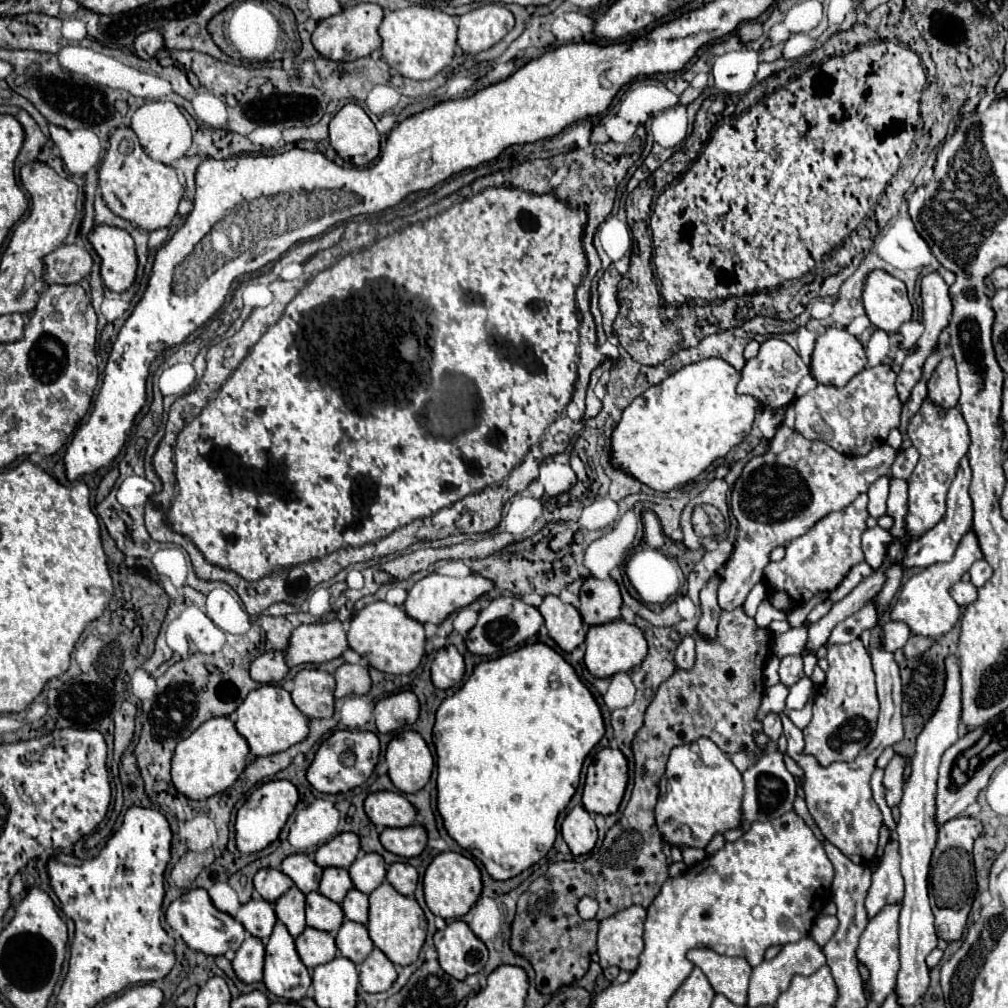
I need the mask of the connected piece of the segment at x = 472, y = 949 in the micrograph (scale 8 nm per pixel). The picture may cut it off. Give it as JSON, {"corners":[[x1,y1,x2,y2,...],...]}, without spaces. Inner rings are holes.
{"corners":[[452,921,444,931,436,931,434,945,440,967,458,981,482,971,488,961,486,945,470,933,464,921]]}

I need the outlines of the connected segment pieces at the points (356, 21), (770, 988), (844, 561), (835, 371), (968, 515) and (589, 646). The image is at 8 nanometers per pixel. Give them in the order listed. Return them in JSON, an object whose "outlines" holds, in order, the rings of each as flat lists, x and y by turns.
{"outlines":[[[358,3,356,7,344,9,338,15,322,19,312,33,314,47,322,53,322,57,330,57,332,61,354,61,360,57,368,57,372,51,380,49,382,39,378,35,378,27,382,23,384,9,376,3]],[[806,935,804,939,800,939,796,943,786,943,774,959,762,961,758,967,754,967,752,979,750,979,750,989,748,989,748,1005,774,1005,778,995,788,989,790,979,794,975,798,975,798,973,810,975,810,973,818,971,824,963,826,963,826,955,824,955,822,947,810,935]],[[860,495,846,509,826,515,818,521,808,533,796,537,786,545,786,555,778,563,770,563,764,571,764,581,772,591,786,591,794,601,808,601,818,591,832,591,840,585,842,577,850,571,852,565,864,561,864,553,860,549,860,537,866,529,866,511,868,495]],[[828,327,822,335,818,335,810,365,810,371,818,383,842,387,864,367,864,347,844,327]],[[968,455,960,461,956,479,950,485,948,491,948,499,946,499,946,513,942,517,940,523,936,523,932,529,928,529,926,533,922,533,918,539,910,541,908,547,904,549,904,557,902,557,902,565,906,569,926,569,934,563,942,563,942,561,950,561,950,557,954,555,954,549,958,547,958,541,962,539,964,533,970,531,972,527,972,499,968,495,968,487,970,487,970,479,972,479,972,469,968,463]],[[622,619,606,623,606,625,596,625,590,627,586,633,586,653,584,653,584,663,590,675,608,679,616,673,630,673,636,665,640,665,646,655,648,655,648,645,642,635,642,631,636,625,630,625]]]}

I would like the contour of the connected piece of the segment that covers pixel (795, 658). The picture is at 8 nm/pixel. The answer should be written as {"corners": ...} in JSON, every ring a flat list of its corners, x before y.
{"corners":[[788,655,780,659,780,681,786,687,792,687,804,677,802,671,802,655]]}

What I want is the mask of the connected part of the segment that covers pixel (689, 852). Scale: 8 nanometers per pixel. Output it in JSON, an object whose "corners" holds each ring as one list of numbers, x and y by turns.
{"corners":[[684,847,682,849,682,861,684,861,684,865,694,865,694,863,698,863,698,861,702,861,706,857,706,851,704,849,696,849,696,847]]}

